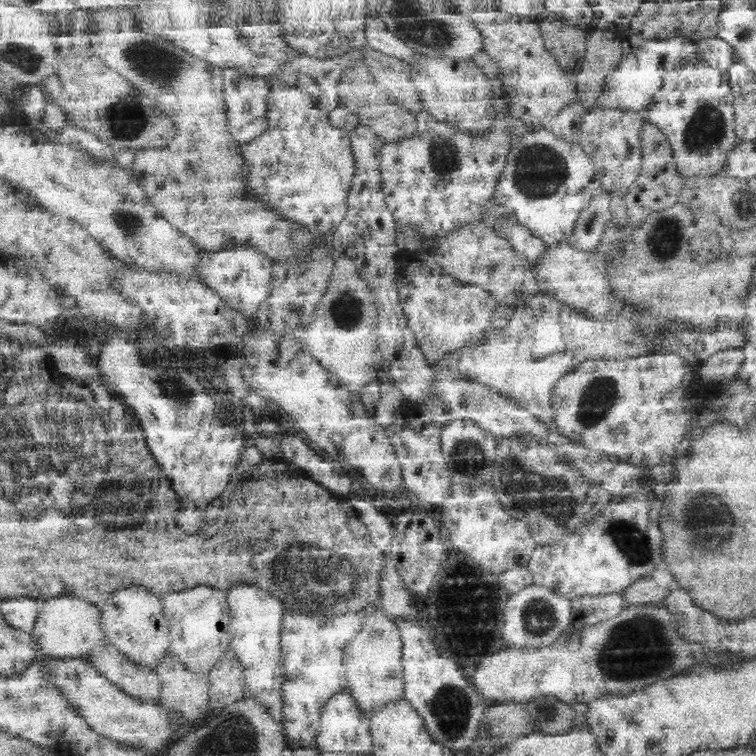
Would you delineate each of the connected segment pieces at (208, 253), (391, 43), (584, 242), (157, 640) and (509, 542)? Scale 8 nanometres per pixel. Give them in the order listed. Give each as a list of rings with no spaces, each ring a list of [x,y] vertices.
[[[246,245],[200,250],[195,270],[202,283],[211,288],[234,311],[252,320],[254,313],[269,295],[273,259],[260,249]]]
[[[371,18],[365,20],[364,35],[367,40],[366,44],[390,56],[395,56],[400,60],[412,62],[414,58],[418,58],[418,53],[404,45],[400,39],[396,38],[392,32],[388,31],[382,19]]]
[[[602,188],[588,201],[575,220],[569,238],[570,244],[587,251],[598,248],[597,244],[602,238],[606,221],[611,218],[610,200],[612,197],[607,189]]]
[[[128,584],[118,590],[114,590],[102,604],[100,620],[104,628],[105,638],[120,650],[132,661],[144,663],[151,667],[156,666],[169,648],[168,622],[162,622],[162,604],[160,596],[150,592],[142,584]]]
[[[491,480],[486,482],[451,482],[449,491],[446,492],[440,508],[444,512],[444,526],[450,532],[450,540],[454,542],[456,548],[460,548],[460,552],[466,552],[470,558],[474,556],[474,560],[484,568],[484,570],[492,570],[492,572],[502,572],[517,566],[525,566],[532,548],[536,546],[534,536],[530,532],[530,524],[524,518],[514,518],[504,506],[502,502],[496,498],[495,485]]]

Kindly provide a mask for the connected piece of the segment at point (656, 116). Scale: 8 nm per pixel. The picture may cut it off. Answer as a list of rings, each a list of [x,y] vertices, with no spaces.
[[[701,57],[682,70],[672,70],[672,76],[670,82],[668,74],[663,76],[662,90],[653,96],[648,108],[648,120],[672,142],[678,169],[684,175],[720,173],[729,150],[737,141],[729,74],[708,65]]]

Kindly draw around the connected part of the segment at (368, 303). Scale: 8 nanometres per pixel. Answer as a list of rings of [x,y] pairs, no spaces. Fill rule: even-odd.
[[[342,258],[336,262],[328,292],[322,296],[315,312],[306,321],[298,322],[292,332],[298,338],[300,350],[313,356],[325,370],[340,374],[340,378],[344,378],[346,382],[345,386],[363,387],[370,380],[368,374],[372,370],[378,370],[378,366],[382,364],[383,354],[370,352],[372,348],[376,348],[377,342],[376,334],[370,332],[370,330],[376,330],[376,324],[374,324],[376,312],[373,292],[367,282],[360,277],[358,267],[352,260]],[[336,326],[344,326],[344,328],[336,328]],[[346,326],[356,326],[356,328],[352,330]],[[360,380],[362,380],[362,386],[356,386],[356,382],[360,384]]]

